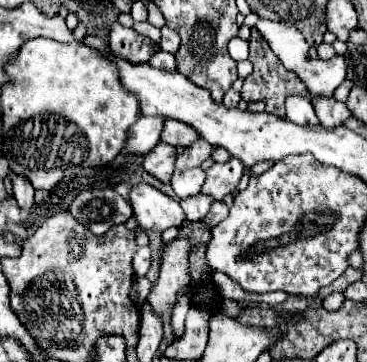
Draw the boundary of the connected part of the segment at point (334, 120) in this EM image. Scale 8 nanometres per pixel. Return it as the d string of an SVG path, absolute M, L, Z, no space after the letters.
M333 97L331 99L317 99L313 107L315 107L315 113L317 113L321 125L327 129L341 127L343 121L347 121L351 117L351 111L345 107L345 103L337 103Z

